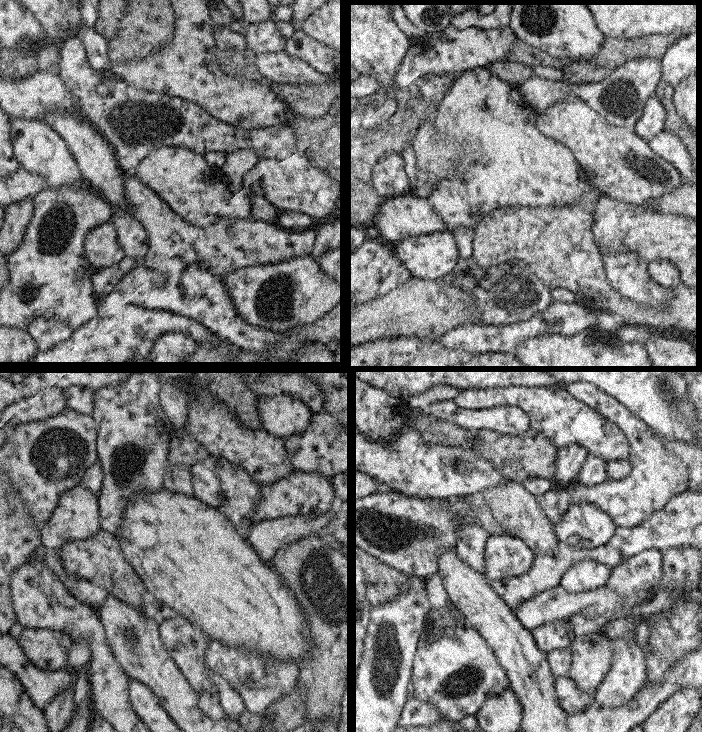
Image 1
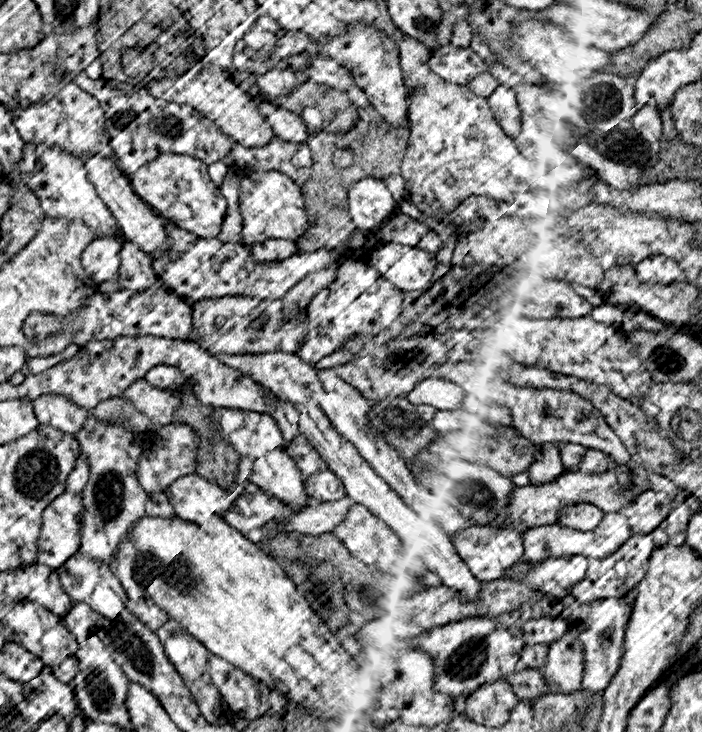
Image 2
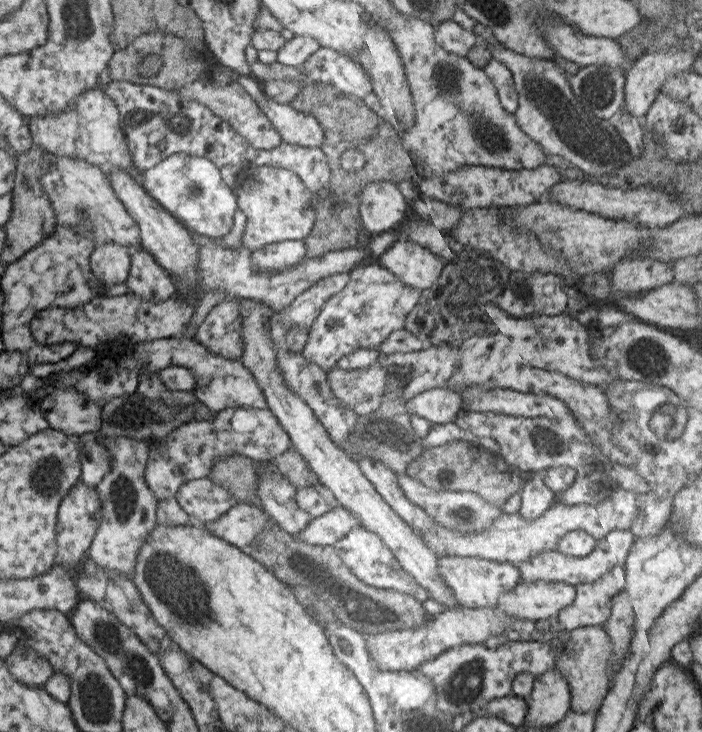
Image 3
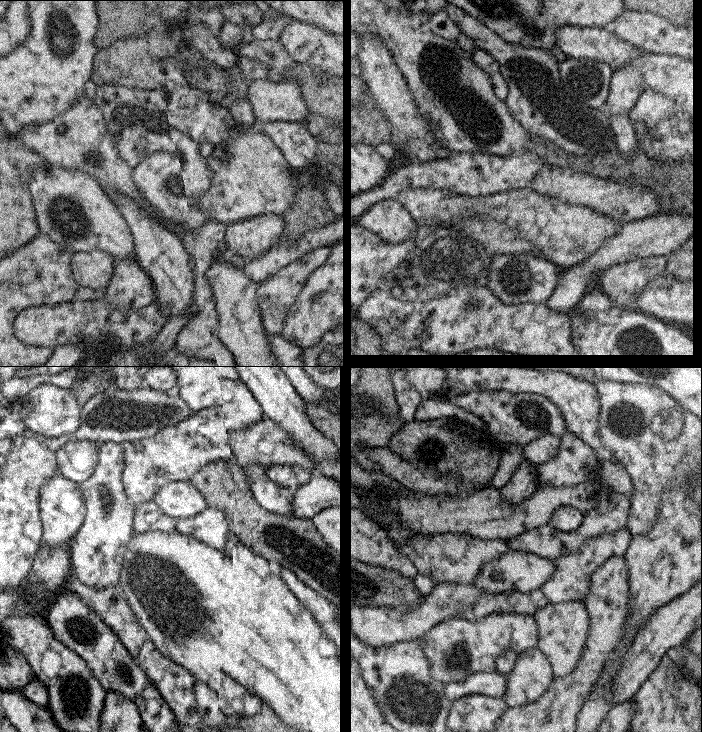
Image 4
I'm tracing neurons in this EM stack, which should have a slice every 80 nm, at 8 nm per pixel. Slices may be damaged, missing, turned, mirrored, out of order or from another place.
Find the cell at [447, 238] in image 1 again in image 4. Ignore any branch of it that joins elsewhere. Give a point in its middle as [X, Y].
[389, 219]

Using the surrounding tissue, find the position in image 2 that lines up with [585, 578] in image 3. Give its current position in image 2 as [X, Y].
[588, 551]

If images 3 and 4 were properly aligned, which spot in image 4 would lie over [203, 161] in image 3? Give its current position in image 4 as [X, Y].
[187, 134]

